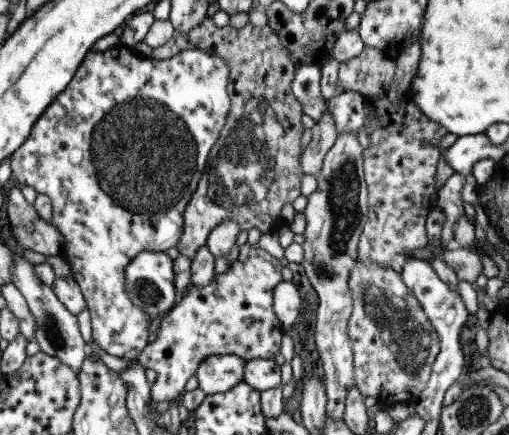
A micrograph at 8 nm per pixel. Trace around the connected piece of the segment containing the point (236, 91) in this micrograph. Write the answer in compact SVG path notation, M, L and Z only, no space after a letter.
M206 17L196 28L185 34L175 31L165 44L152 48L150 56L157 60L171 58L177 54L177 48L180 51L193 48L209 51L210 54L222 58L228 66L226 86L230 98L228 113L216 143L207 154L205 168L196 183L195 190L185 205L182 233L176 242L179 254L191 259L195 251L205 244L211 229L223 220L235 221L240 230L257 228L260 233L276 230L283 225L279 215L281 206L293 202L300 195L299 180L302 172L299 164L301 152L299 137L304 129L301 125L302 108L290 89L295 64L288 59L285 48L269 25L259 28L248 22L239 29L230 25L217 28L211 19Z

